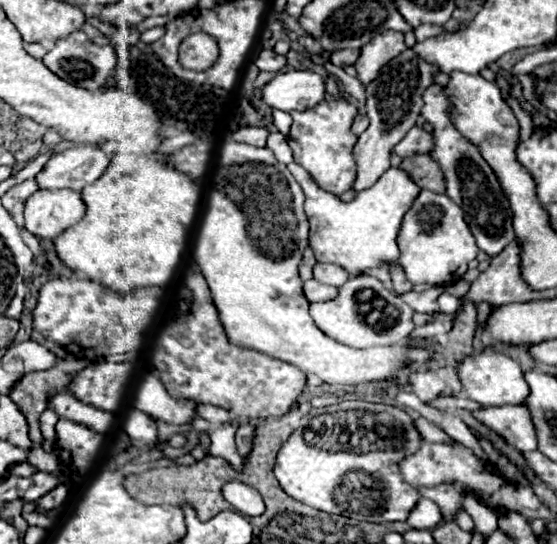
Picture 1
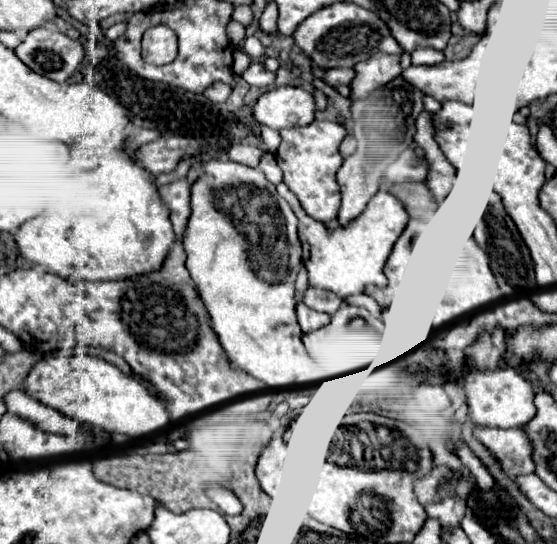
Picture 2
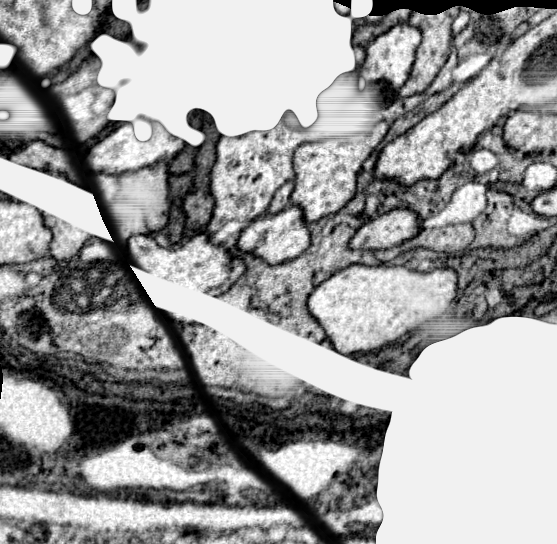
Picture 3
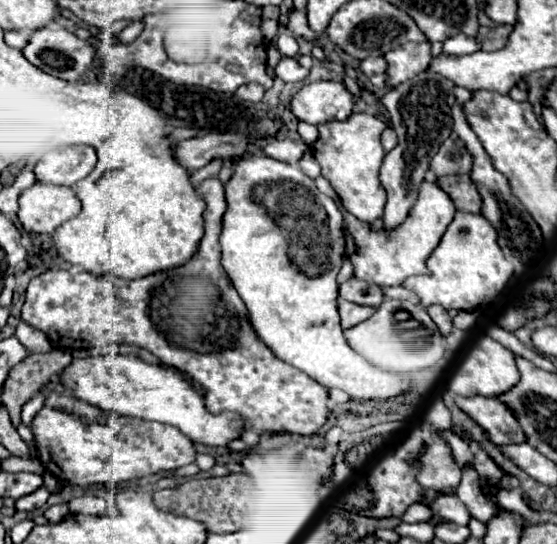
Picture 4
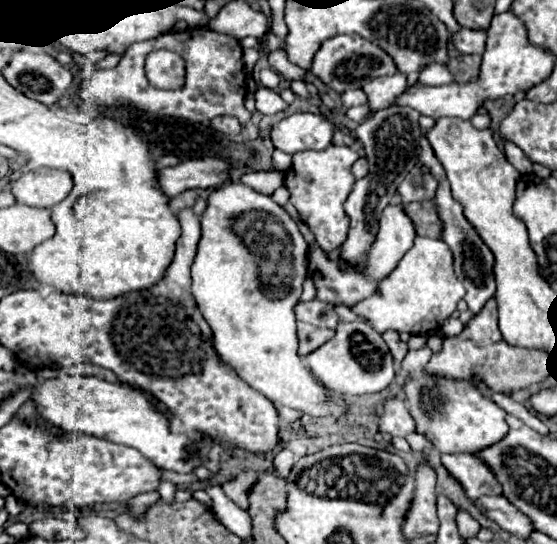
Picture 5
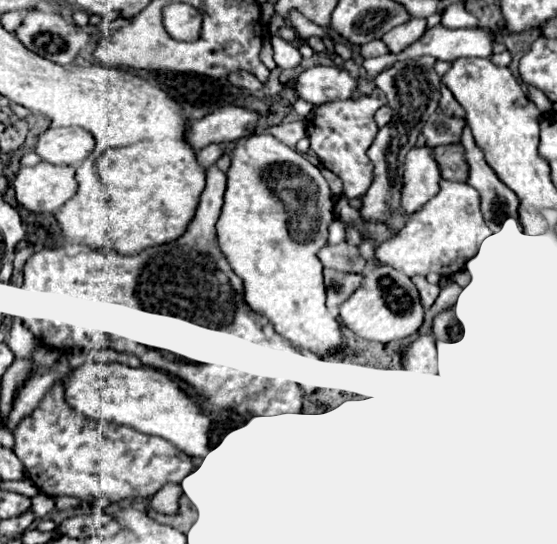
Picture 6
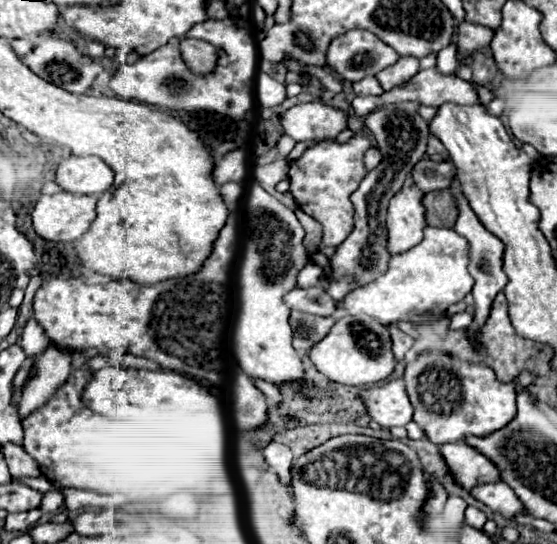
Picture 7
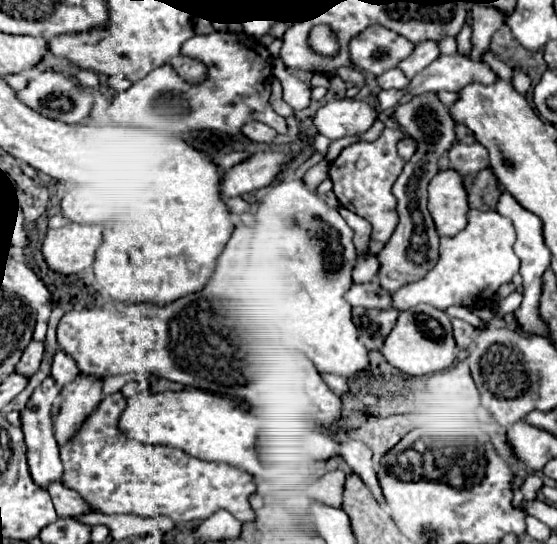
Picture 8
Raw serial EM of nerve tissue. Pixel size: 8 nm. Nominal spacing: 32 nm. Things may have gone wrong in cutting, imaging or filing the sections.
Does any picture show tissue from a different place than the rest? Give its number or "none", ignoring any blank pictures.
3

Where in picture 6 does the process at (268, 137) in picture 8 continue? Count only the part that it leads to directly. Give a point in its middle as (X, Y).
(244, 79)

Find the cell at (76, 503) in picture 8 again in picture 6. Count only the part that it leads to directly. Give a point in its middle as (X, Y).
(8, 463)

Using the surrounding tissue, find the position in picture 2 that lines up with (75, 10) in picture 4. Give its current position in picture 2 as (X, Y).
(66, 10)

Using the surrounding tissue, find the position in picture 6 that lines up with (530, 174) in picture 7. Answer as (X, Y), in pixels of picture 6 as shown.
(540, 125)

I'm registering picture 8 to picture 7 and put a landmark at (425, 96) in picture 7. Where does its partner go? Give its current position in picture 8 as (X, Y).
(448, 82)

